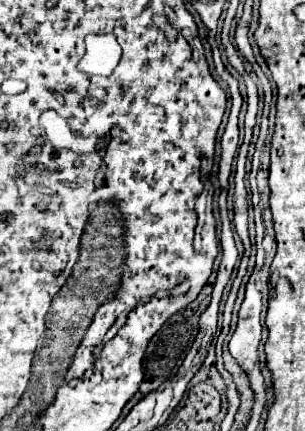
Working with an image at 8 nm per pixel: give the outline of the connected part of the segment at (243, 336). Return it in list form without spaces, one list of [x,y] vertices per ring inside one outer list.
[[[241,305],[237,329],[229,341],[229,351],[241,369],[249,375],[251,387],[255,393],[265,393],[265,379],[259,367],[259,341],[261,341],[261,323],[259,323],[261,305]]]

